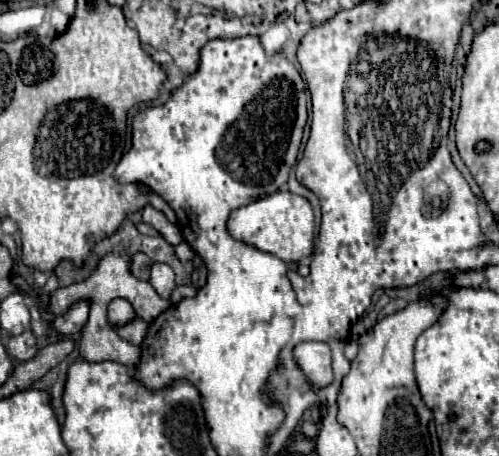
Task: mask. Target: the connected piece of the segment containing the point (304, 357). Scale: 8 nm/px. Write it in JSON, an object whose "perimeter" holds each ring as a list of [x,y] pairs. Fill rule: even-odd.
{"perimeter":[[[300,342],[294,348],[296,362],[312,380],[312,384],[330,384],[332,382],[332,356],[330,348],[324,342]]]}

